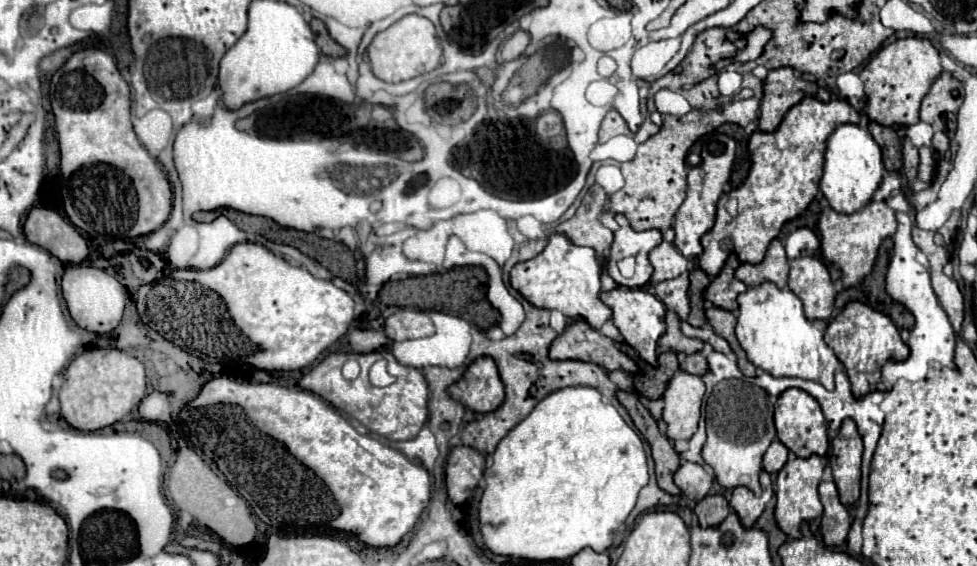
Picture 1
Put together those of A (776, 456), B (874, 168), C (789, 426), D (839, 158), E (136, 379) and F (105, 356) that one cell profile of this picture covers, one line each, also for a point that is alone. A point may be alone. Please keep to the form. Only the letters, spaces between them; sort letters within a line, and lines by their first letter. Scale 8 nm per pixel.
A
B D
C
E F

